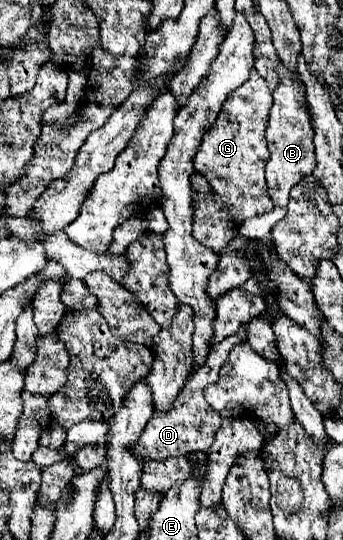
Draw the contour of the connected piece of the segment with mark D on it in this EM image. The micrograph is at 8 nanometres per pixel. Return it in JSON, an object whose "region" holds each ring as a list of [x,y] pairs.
{"region":[[[242,326],[238,330],[238,334],[234,334],[234,336],[226,338],[224,342],[216,344],[210,350],[206,362],[188,374],[186,386],[180,390],[180,394],[172,402],[170,410],[152,414],[152,418],[146,424],[146,430],[142,432],[138,442],[130,444],[130,452],[134,454],[134,458],[138,462],[142,458],[144,460],[148,460],[148,458],[150,460],[164,460],[164,458],[170,458],[170,456],[186,456],[190,452],[206,452],[212,446],[222,418],[218,418],[218,414],[214,414],[214,410],[210,410],[210,406],[206,406],[206,398],[204,398],[202,390],[208,384],[214,384],[218,380],[218,370],[226,362],[232,346],[238,344],[238,342],[244,342],[244,338],[246,338],[246,326]]]}

